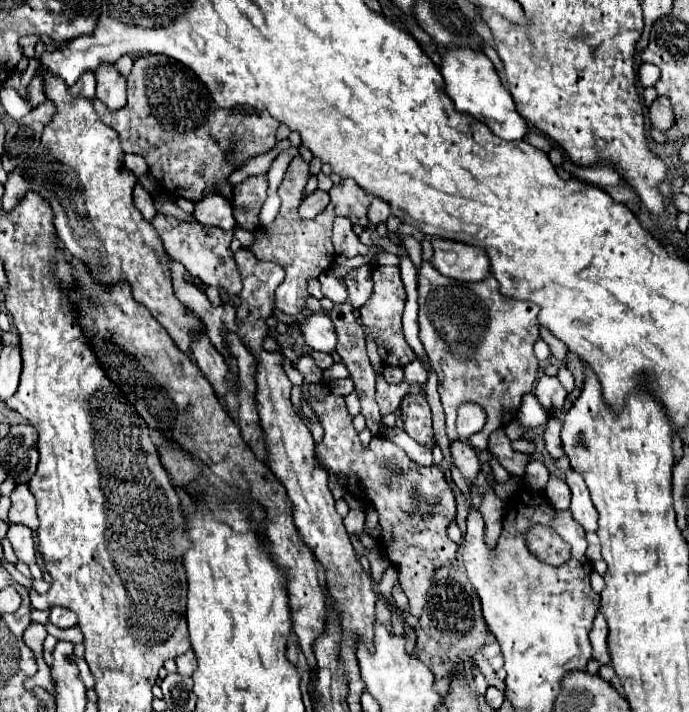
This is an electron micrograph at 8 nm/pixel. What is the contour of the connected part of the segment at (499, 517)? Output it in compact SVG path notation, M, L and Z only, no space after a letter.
M487 491L483 495L483 503L481 503L479 511L483 513L483 519L485 519L485 543L495 545L497 537L501 533L503 517L505 517L505 503L501 499L497 499L493 491Z

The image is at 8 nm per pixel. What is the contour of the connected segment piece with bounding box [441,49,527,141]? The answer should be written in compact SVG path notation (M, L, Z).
M451 49L451 53L443 53L441 75L445 79L447 95L453 99L457 111L483 121L495 135L506 141L517 141L525 137L527 125L517 113L515 103L509 91L503 87L493 63L483 53L467 53L467 49Z

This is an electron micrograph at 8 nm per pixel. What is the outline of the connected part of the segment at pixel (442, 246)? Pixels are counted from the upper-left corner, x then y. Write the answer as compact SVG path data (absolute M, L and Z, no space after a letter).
M433 239L435 255L431 263L457 281L483 281L491 273L491 263L481 247L451 239Z

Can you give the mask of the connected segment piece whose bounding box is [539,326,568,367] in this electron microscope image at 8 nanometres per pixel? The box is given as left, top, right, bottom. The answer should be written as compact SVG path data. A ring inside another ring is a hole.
M539 327L541 338L549 345L551 354L557 358L561 367L567 367L567 348L565 344L553 336L546 328Z

